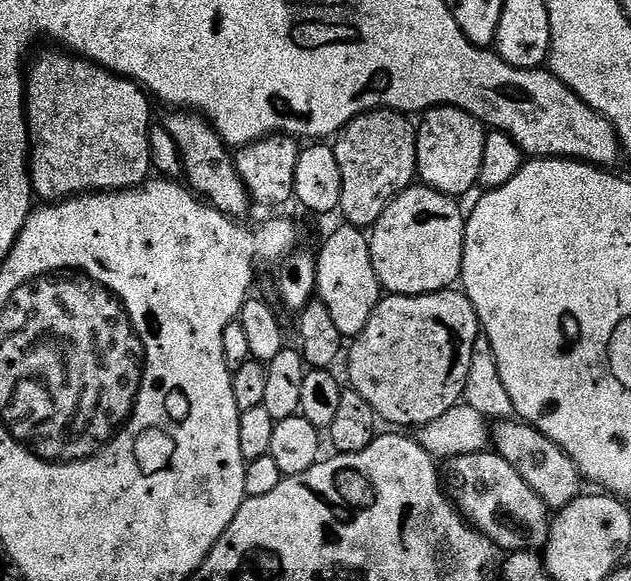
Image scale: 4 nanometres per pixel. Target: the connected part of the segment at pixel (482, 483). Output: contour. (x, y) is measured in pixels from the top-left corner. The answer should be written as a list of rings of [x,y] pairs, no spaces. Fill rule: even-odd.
[[[486,449],[475,454],[464,454],[446,460],[443,477],[457,509],[477,531],[491,540],[496,548],[500,550],[503,548],[503,551],[507,553],[522,550],[537,551],[544,548],[551,519],[549,508],[539,495],[523,481],[518,471],[511,468],[511,465],[504,461],[497,452]]]

